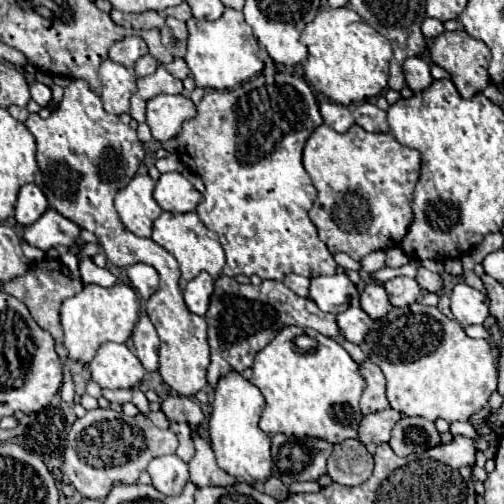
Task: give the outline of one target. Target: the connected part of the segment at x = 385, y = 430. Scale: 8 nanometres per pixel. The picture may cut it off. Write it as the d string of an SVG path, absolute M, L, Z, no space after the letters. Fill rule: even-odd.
M394 408L382 410L382 412L374 412L364 416L362 420L362 428L360 428L360 440L366 444L370 440L378 442L388 442L390 440L390 432L394 428L394 424L402 418L402 414Z

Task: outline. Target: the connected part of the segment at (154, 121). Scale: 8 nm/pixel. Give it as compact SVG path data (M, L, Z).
M162 94L150 100L146 106L146 122L158 142L174 138L180 132L182 122L194 118L196 114L196 104L182 94Z

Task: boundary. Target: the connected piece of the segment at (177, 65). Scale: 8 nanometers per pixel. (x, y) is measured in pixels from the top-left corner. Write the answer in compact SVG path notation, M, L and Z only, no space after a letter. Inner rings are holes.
M174 58L170 64L166 64L166 70L170 72L170 74L174 74L176 78L186 78L186 76L190 76L190 70L186 68L186 62L184 62L184 58Z

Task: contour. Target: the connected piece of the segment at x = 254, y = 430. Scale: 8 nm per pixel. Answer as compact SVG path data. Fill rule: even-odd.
M238 370L226 372L212 390L212 416L210 416L210 440L218 460L218 466L228 474L246 480L252 484L254 480L264 482L272 472L272 456L270 456L270 436L260 430L258 420L266 402L262 392L242 376Z

